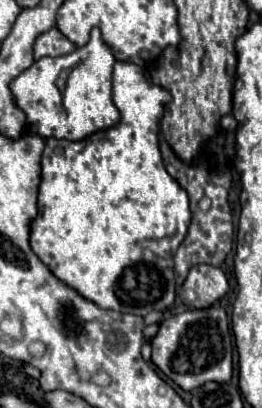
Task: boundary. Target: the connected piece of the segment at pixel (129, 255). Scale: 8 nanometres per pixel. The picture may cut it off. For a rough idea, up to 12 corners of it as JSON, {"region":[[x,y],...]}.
{"region":[[117,62],[121,122],[45,140],[31,248],[105,310],[175,302],[187,192],[169,94]]}

